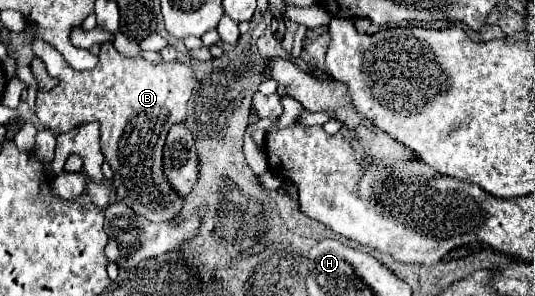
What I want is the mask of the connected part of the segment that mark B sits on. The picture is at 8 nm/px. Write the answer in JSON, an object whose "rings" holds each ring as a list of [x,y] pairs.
{"rings":[[[33,39],[31,49],[45,61],[47,71],[59,79],[57,87],[37,95],[39,121],[55,133],[65,133],[81,123],[97,121],[101,151],[103,155],[107,151],[117,197],[145,219],[157,223],[175,219],[185,201],[163,173],[163,145],[171,125],[185,121],[187,101],[196,83],[191,67],[179,61],[151,63],[141,57],[125,57],[113,43],[103,43],[99,63],[91,71],[75,71],[47,41]]]}

